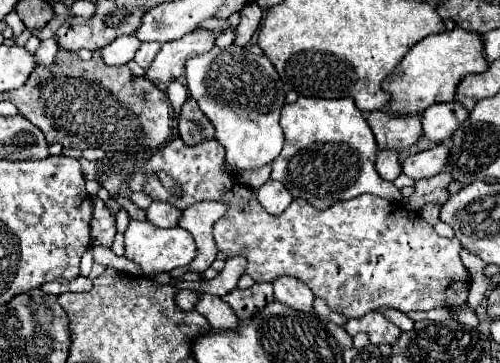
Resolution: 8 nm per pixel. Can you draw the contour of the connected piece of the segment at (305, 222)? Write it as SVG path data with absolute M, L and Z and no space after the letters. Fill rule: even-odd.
M173 139L165 147L157 149L147 161L143 171L149 173L151 177L145 185L145 191L155 201L173 203L179 209L191 207L193 203L205 199L229 203L227 215L213 225L217 249L223 251L227 257L231 255L247 257L249 263L245 273L249 273L257 283L273 281L277 275L293 275L301 279L305 285L309 285L315 297L325 299L333 311L357 319L361 315L367 315L369 311L381 311L387 307L409 313L409 311L429 311L433 307L455 309L467 301L471 271L463 265L459 257L461 243L455 237L451 239L439 237L433 225L425 223L425 219L419 217L417 211L407 209L403 203L391 203L387 199L373 195L361 195L349 201L337 201L327 209L315 209L305 199L293 199L293 203L281 215L271 215L261 207L255 191L237 183L225 171L225 165L227 165L225 147L221 147L219 141L205 141L199 143L197 147L189 147L181 139ZM155 171L165 171L171 179L175 179L179 185L179 195L173 195L157 177L153 177Z

